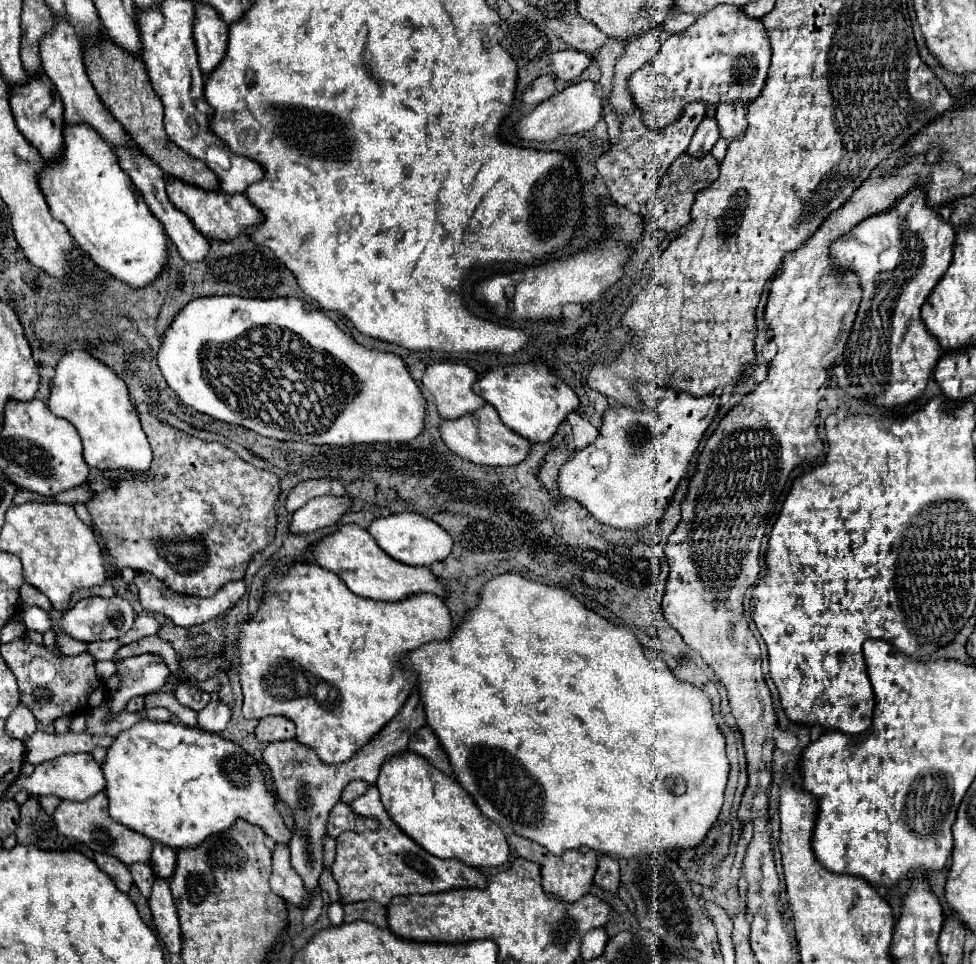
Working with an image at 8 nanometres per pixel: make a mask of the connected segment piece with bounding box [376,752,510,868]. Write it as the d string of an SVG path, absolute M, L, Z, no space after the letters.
M402 752L388 758L376 782L386 812L396 820L398 828L414 838L426 852L438 858L458 858L468 866L500 866L508 860L510 848L504 832L492 820L486 820L468 792L434 768L418 754Z

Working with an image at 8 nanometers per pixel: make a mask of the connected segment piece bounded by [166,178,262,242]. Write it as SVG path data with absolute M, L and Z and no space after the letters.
M170 178L170 180L174 180L174 184L166 184L170 202L178 210L182 210L192 220L196 230L200 230L210 240L228 242L228 240L238 238L240 234L246 234L248 228L262 224L262 212L250 204L246 194L232 194L230 196L230 194L222 194L222 192L206 192L202 188L190 186L190 184L180 182L176 178Z

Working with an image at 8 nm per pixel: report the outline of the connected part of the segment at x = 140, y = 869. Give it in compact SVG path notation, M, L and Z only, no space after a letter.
M136 862L130 866L130 872L132 872L132 878L136 882L136 886L140 888L142 896L150 896L150 888L152 888L152 882L154 882L154 870L150 868L148 862Z

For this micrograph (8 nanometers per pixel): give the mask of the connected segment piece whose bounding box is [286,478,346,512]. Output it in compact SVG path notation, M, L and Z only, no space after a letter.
M304 480L300 484L296 484L288 498L286 498L286 510L288 512L296 512L298 508L302 508L308 500L316 498L316 496L324 496L324 494L330 494L330 496L344 496L346 490L344 486L338 482L338 480Z

